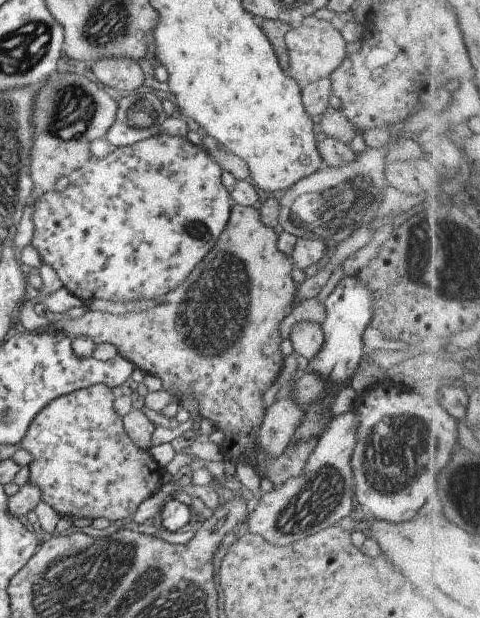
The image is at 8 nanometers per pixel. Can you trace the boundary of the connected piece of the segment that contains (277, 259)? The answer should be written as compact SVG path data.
M232 204L231 212L228 215L228 221L226 221L222 233L220 233L220 236L216 239L216 244L210 249L210 251L208 251L208 253L206 253L206 255L204 255L204 257L202 257L202 259L200 259L200 261L198 261L198 263L196 263L196 265L194 265L194 269L188 273L188 277L186 277L180 285L176 285L176 288L172 289L172 291L162 294L160 299L158 299L150 309L136 311L136 313L123 311L119 314L111 314L108 312L100 313L100 311L86 310L80 315L80 317L74 317L69 320L50 320L48 326L43 329L27 331L17 327L16 330L23 331L24 333L47 333L52 335L60 333L60 335L68 337L69 340L73 340L79 336L85 336L90 338L94 345L108 343L115 347L117 354L132 363L133 367L138 368L140 371L144 372L145 375L152 375L159 378L162 383L162 389L166 389L166 391L170 391L170 393L174 393L174 395L186 397L188 404L190 403L190 393L192 393L200 417L211 421L216 431L220 431L223 435L221 445L218 447L222 456L236 460L236 463L238 463L238 461L245 461L249 464L250 461L252 461L256 467L262 467L262 475L259 477L262 479L268 479L268 481L272 483L272 487L277 488L282 485L284 481L290 479L290 477L298 477L298 475L302 473L304 463L306 463L308 457L314 453L314 447L316 447L316 443L318 443L318 437L300 439L300 441L296 441L296 443L290 443L286 449L284 449L278 457L274 457L274 459L272 459L268 453L260 451L260 447L256 445L256 435L258 435L256 431L258 431L258 427L260 427L260 423L262 423L262 417L264 417L264 413L266 413L266 408L263 404L263 395L274 383L284 361L284 357L282 357L282 353L280 353L280 343L283 339L277 327L280 321L286 317L292 309L294 309L295 304L297 303L294 300L297 286L294 281L292 281L290 275L291 270L295 267L286 255L282 255L282 253L278 251L276 248L276 239L277 235L272 231L272 228L266 227L266 225L260 223L260 215L258 215L256 209L253 209L252 206L242 207L242 205Z

